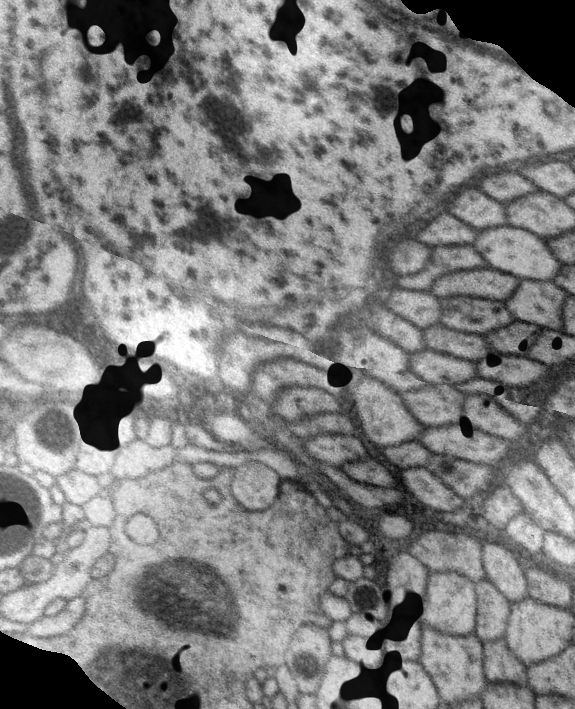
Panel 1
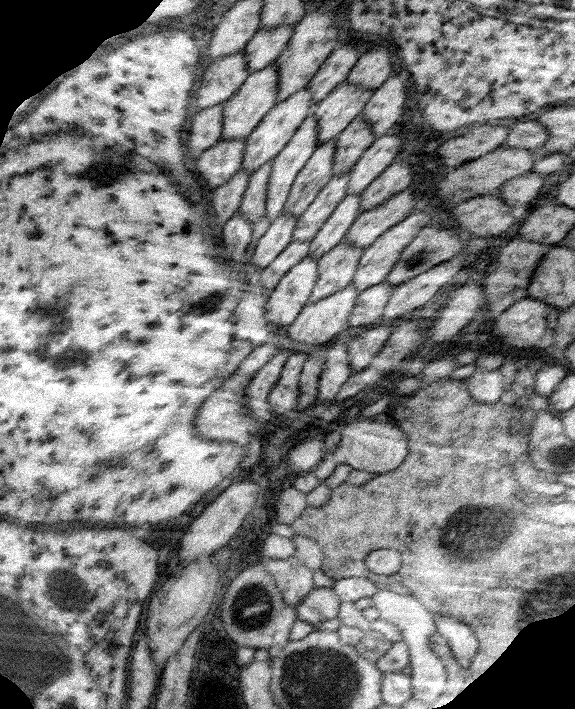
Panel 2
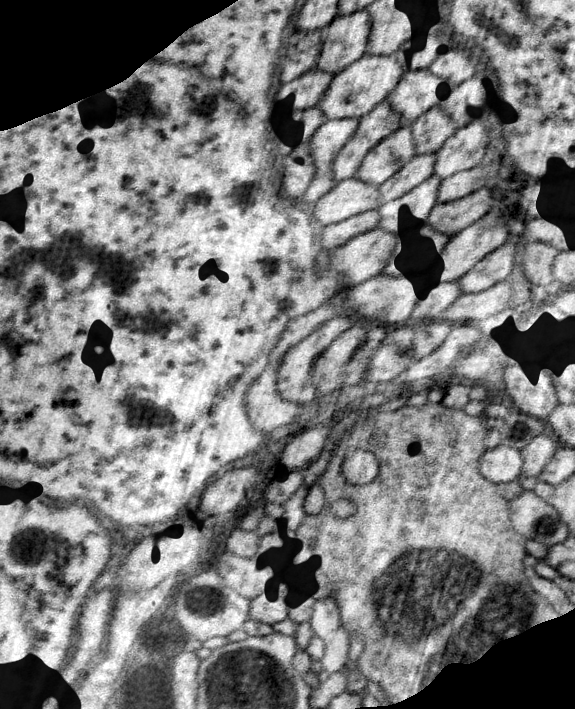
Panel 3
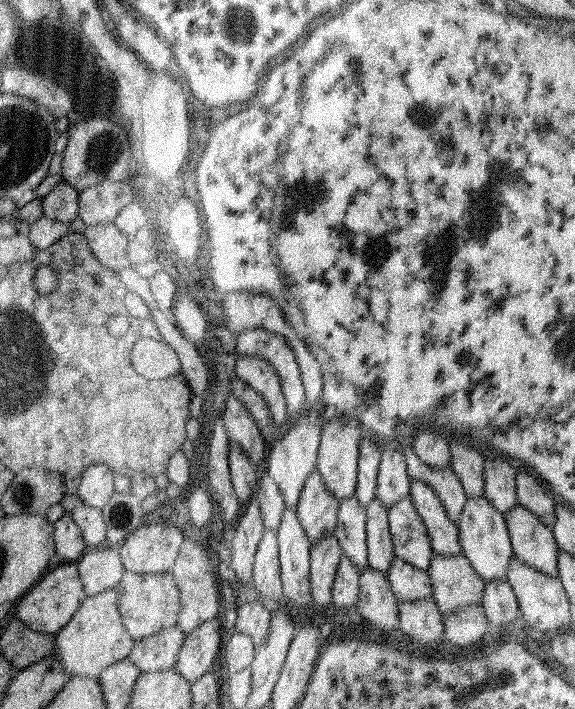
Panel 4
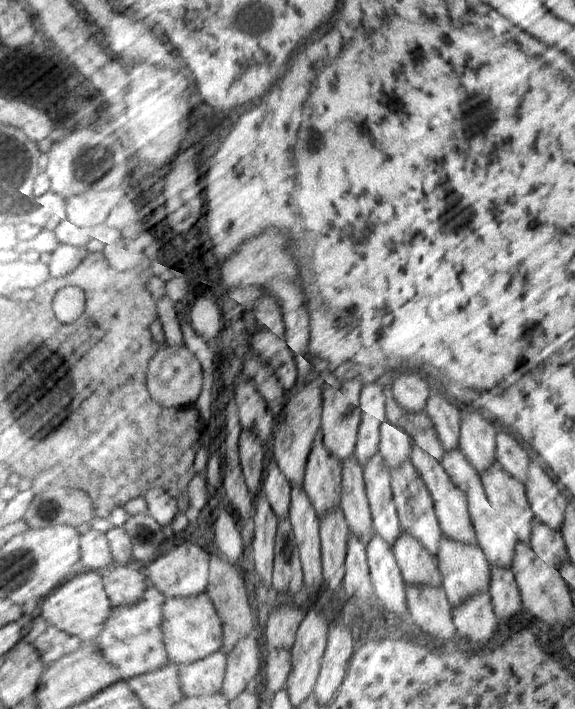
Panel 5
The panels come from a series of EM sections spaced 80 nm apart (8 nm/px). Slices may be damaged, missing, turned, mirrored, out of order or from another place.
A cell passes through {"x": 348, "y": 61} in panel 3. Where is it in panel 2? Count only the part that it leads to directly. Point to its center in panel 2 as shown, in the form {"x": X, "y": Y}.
{"x": 243, "y": 111}

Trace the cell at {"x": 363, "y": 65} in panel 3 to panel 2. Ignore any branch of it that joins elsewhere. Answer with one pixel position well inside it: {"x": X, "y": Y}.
{"x": 273, "y": 133}

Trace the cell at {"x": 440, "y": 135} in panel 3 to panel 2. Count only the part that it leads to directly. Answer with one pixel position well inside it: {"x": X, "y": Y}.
{"x": 353, "y": 141}

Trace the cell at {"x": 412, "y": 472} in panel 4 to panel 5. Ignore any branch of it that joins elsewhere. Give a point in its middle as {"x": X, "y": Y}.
{"x": 420, "y": 428}

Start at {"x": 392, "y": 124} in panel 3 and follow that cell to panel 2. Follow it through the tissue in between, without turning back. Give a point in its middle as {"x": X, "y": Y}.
{"x": 286, "y": 166}

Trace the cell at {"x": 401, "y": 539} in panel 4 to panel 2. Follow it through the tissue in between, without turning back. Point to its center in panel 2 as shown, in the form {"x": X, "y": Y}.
{"x": 313, "y": 176}

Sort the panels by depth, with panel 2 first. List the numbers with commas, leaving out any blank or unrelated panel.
2, 5, 1, 4, 3

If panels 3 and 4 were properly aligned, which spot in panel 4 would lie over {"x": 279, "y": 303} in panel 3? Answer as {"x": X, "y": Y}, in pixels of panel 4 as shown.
{"x": 340, "y": 377}

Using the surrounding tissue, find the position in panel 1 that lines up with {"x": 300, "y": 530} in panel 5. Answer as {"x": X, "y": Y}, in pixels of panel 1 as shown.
{"x": 441, "y": 444}

